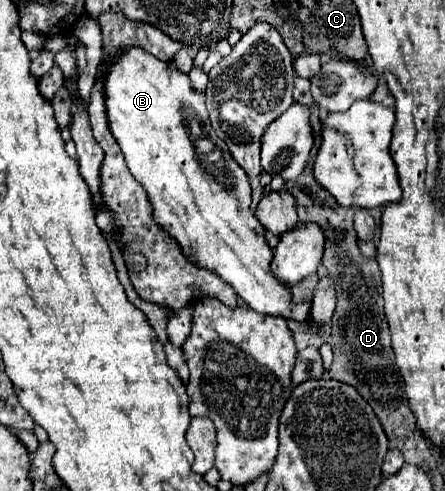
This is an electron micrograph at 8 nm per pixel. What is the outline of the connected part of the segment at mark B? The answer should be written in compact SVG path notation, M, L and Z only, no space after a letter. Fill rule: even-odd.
M129 48L119 54L109 66L105 74L105 96L109 126L119 148L125 154L127 168L147 192L147 198L153 206L153 220L161 228L165 228L165 232L181 246L183 256L187 256L187 260L191 260L191 264L195 264L197 268L211 270L221 280L225 280L237 292L237 296L247 302L249 308L301 324L309 322L311 302L295 304L289 286L277 280L269 270L273 250L265 242L265 228L251 212L249 178L243 168L235 160L231 160L227 146L221 144L217 134L213 132L205 108L205 94L197 92L191 86L189 76L179 72L173 62L161 62L141 48ZM201 138L213 144L209 154L219 154L219 160L211 160L211 156L203 154L201 146L197 146L197 140Z

